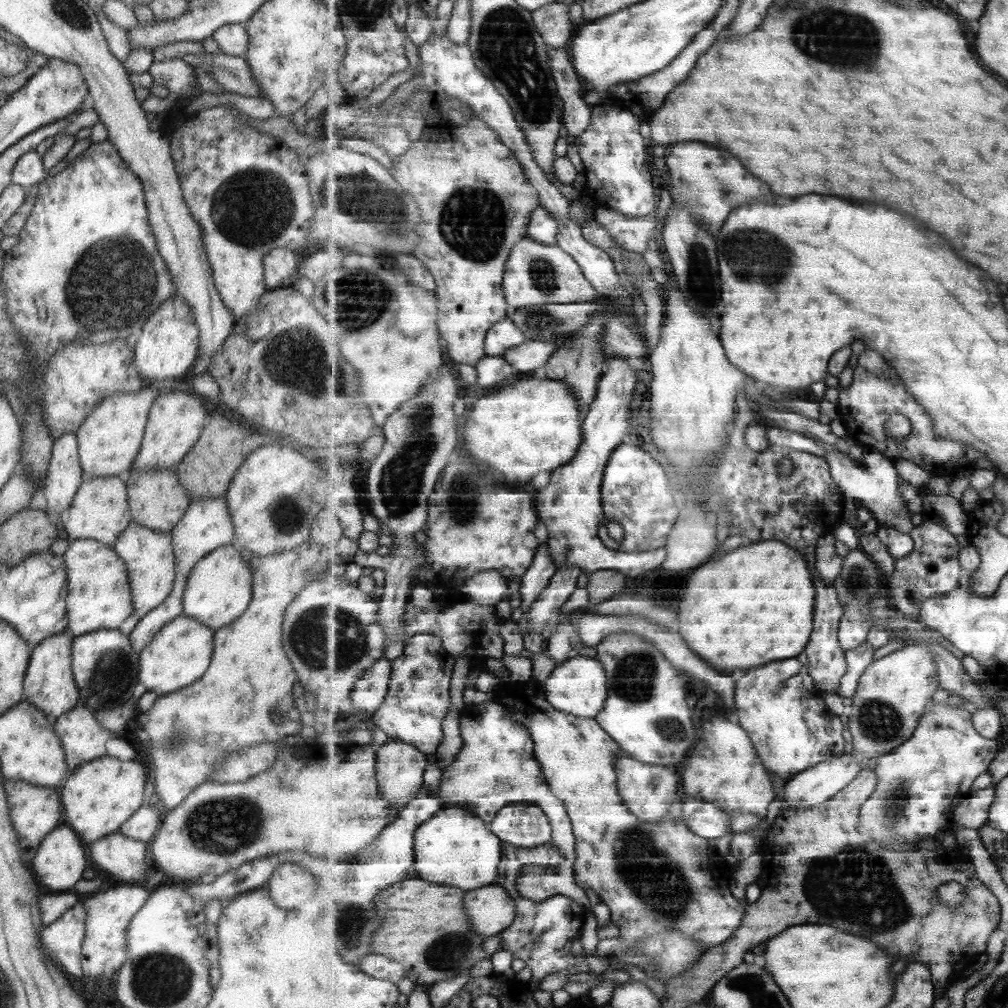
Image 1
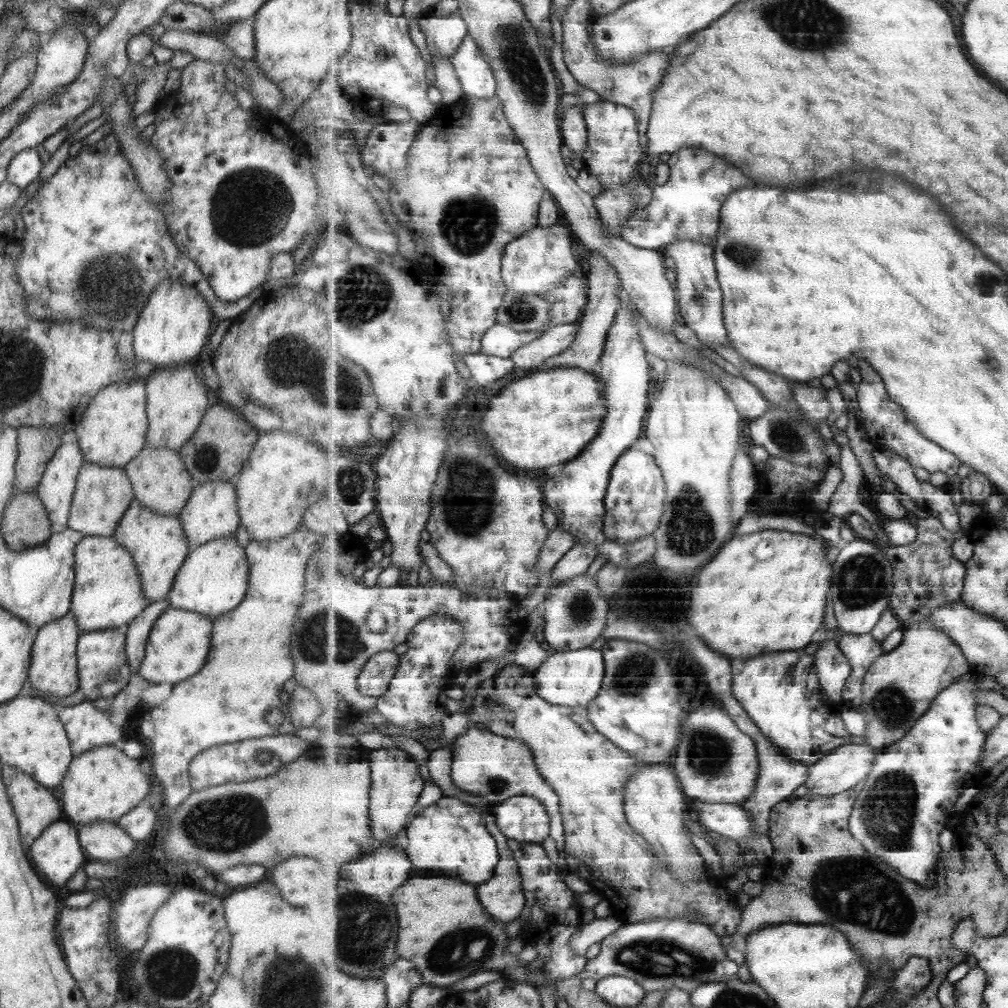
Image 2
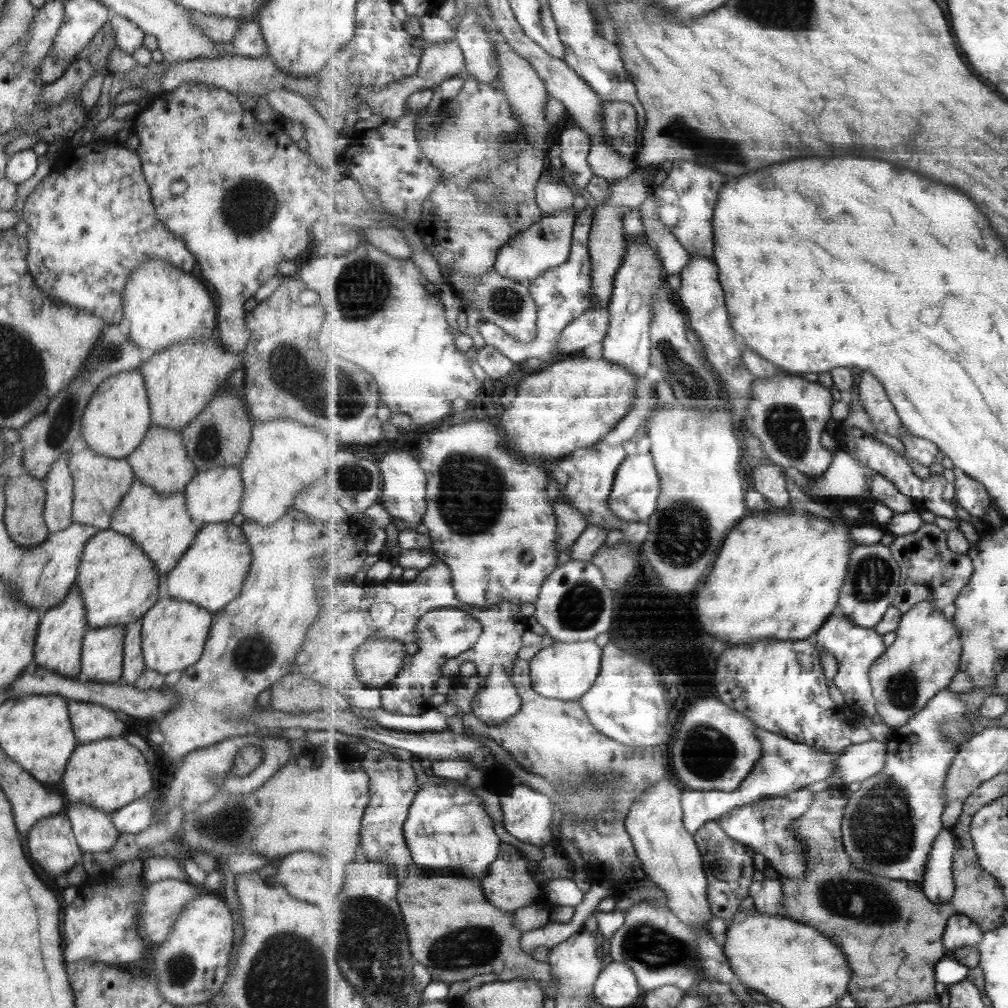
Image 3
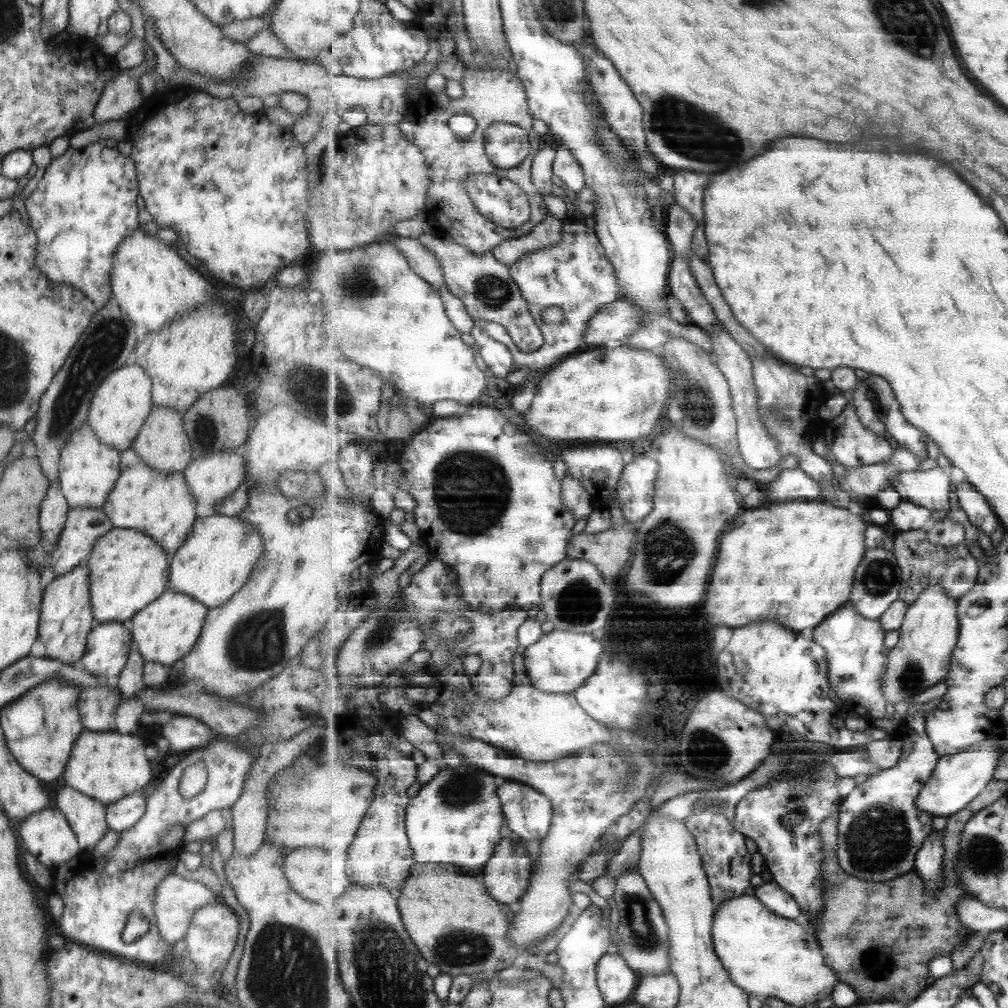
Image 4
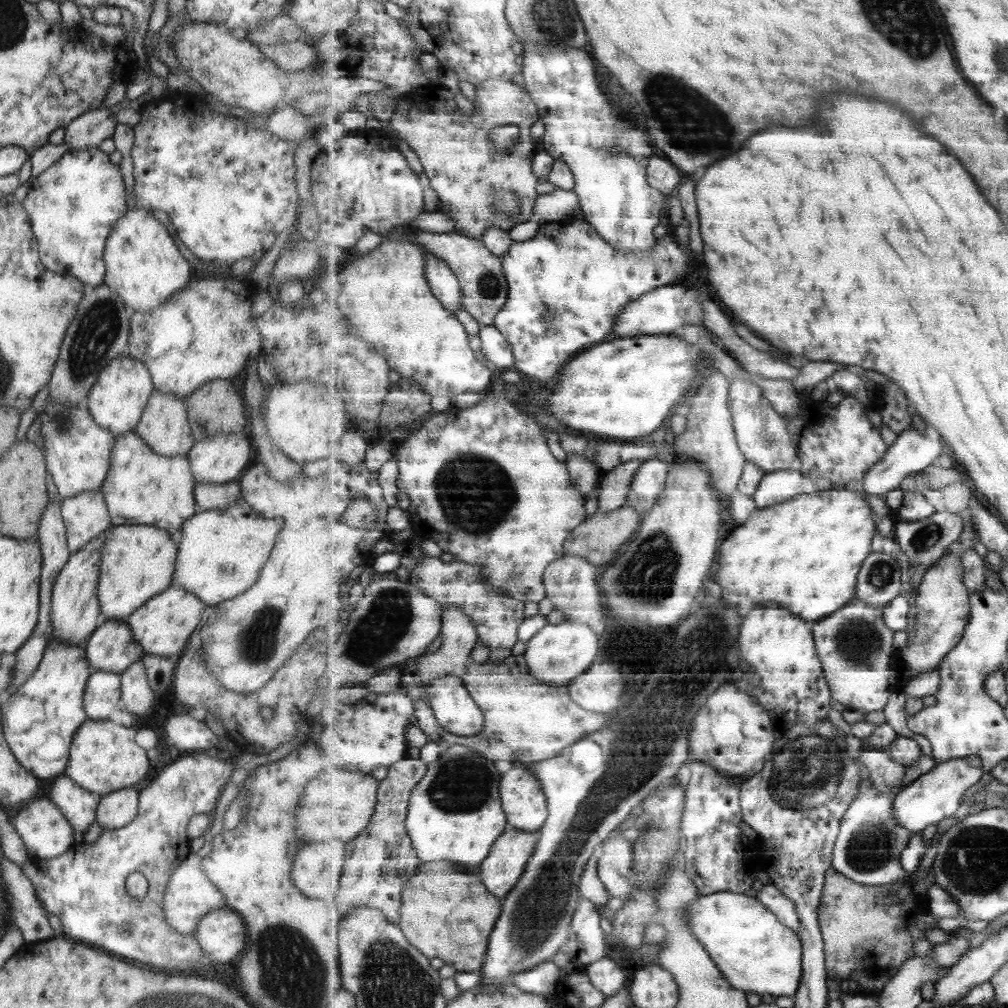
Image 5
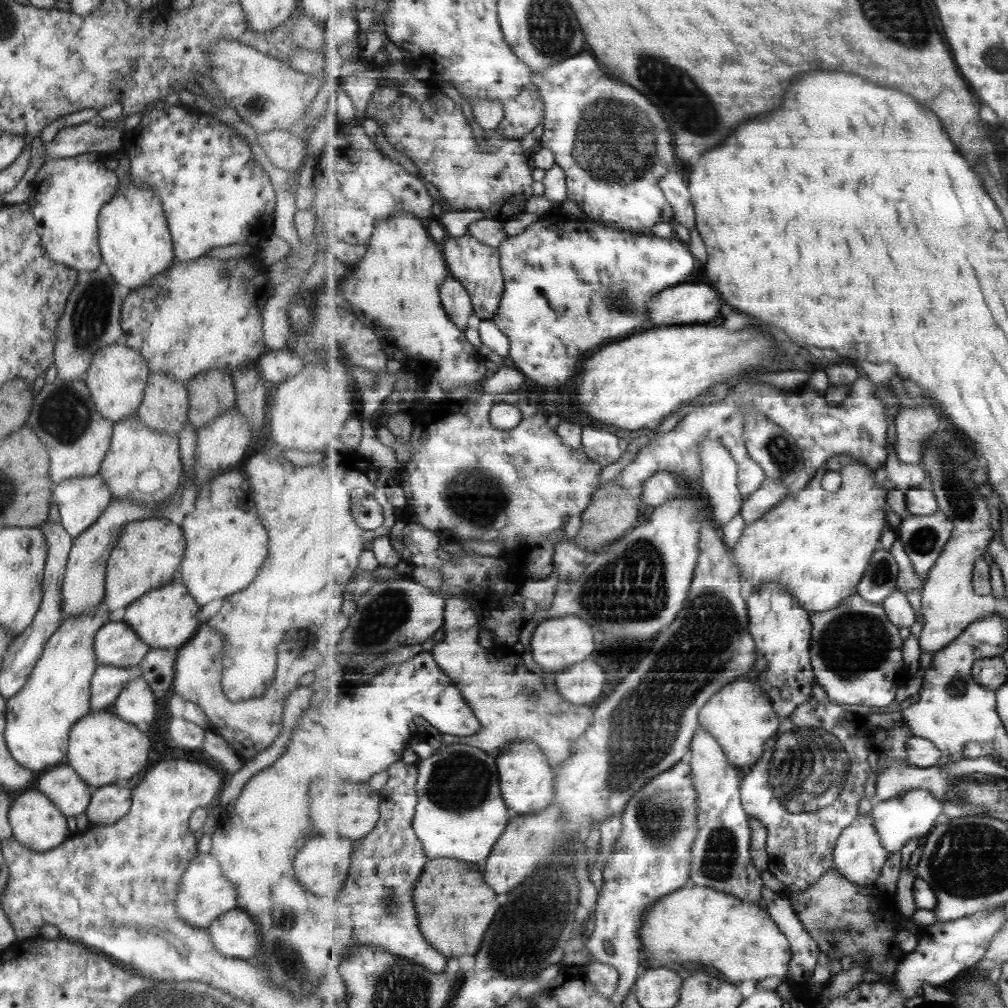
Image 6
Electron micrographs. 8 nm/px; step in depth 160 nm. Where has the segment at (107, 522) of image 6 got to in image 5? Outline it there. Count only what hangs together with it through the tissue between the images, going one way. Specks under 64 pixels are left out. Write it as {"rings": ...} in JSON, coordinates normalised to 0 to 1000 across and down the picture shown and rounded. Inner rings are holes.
{"rings":[[[110,519],[93,535],[86,537],[78,546],[70,549],[63,564],[57,569],[51,588],[51,634],[63,636],[64,640],[83,639],[85,633],[96,623],[94,613],[99,608],[96,593],[99,546],[111,523]]]}

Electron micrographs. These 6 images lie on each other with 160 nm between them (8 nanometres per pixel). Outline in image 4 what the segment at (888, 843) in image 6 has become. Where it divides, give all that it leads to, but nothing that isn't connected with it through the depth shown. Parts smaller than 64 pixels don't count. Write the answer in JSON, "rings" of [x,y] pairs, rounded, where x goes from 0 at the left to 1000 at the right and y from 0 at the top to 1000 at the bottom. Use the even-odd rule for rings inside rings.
{"rings":[[[976,734],[951,748],[934,750],[927,770],[912,788],[912,803],[927,811],[943,811],[953,804],[959,803],[963,796],[982,779],[989,762],[989,752],[994,748],[994,740],[990,737]]]}

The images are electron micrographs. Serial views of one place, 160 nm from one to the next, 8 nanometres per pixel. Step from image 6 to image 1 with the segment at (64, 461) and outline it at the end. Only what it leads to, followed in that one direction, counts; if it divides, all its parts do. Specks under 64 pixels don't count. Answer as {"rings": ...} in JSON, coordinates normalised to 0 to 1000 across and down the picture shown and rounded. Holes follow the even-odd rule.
{"rings":[[[82,472],[68,504],[64,506],[63,526],[68,536],[87,534],[112,542],[118,529],[131,516],[126,498],[123,473]]]}

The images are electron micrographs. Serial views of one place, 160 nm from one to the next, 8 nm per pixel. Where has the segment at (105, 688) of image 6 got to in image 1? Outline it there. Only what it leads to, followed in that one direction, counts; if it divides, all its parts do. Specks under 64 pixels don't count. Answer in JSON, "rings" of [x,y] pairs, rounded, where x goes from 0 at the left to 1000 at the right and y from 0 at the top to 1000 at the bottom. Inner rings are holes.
{"rings":[[[76,698],[66,707],[52,714],[68,766],[72,766],[81,756],[104,750],[105,736],[116,730],[98,720],[93,707],[89,702]]]}

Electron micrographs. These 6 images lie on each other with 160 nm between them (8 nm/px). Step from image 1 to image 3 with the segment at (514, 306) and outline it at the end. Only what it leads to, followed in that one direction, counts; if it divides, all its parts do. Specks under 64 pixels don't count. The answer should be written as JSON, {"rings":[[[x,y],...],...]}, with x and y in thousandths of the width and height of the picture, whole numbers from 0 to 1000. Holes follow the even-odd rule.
{"rings":[[[569,204],[563,208],[544,212],[537,220],[531,221],[527,226],[520,228],[517,232],[507,237],[495,249],[494,258],[491,262],[493,270],[500,275],[511,277],[524,284],[527,279],[541,271],[542,268],[561,262],[566,252],[567,238],[574,209],[575,204]],[[543,229],[551,234],[549,238],[543,239]]]}

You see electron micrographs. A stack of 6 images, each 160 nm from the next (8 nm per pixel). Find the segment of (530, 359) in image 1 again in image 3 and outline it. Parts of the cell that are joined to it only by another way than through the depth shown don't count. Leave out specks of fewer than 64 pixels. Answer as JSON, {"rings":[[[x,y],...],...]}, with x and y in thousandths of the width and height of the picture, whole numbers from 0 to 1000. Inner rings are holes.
{"rings":[[[603,306],[585,307],[559,328],[555,347],[563,354],[580,347],[582,343],[599,339],[606,324],[606,309]]]}

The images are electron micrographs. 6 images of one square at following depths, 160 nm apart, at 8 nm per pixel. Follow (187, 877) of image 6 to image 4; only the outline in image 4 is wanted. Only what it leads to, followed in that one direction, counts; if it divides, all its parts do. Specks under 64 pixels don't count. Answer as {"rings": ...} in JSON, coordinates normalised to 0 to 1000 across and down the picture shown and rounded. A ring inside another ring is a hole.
{"rings":[[[168,866],[154,882],[154,892],[152,907],[155,913],[157,926],[166,937],[178,938],[186,925],[188,915],[193,904],[199,899],[209,897],[218,892],[216,886],[210,885],[206,879],[188,870],[180,870],[173,866]]]}

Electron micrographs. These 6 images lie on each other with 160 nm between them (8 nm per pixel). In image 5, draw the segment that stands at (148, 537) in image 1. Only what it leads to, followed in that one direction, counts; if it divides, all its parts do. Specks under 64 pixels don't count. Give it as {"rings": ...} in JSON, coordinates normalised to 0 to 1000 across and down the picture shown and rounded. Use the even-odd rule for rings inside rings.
{"rings":[[[132,428],[114,434],[108,466],[98,487],[112,521],[152,521],[166,527],[172,534],[172,528],[178,526],[181,518],[196,505],[190,489],[191,481],[185,451],[161,453],[154,450]]]}

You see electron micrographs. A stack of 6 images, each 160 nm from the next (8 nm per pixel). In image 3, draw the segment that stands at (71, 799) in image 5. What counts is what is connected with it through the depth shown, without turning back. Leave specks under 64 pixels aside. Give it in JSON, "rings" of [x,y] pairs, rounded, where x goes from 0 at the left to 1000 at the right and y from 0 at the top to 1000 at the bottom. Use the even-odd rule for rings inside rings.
{"rings":[[[66,797],[63,809],[69,814],[71,827],[81,846],[108,845],[119,825],[114,823],[109,808],[90,800]]]}

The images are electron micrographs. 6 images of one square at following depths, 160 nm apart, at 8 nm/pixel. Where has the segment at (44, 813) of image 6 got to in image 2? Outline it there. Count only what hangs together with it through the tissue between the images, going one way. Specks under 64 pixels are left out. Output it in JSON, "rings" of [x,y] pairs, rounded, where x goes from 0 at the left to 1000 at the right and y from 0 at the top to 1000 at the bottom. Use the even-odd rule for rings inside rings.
{"rings":[[[67,814],[47,818],[29,842],[31,855],[55,879],[64,879],[86,851],[78,838],[75,819]]]}

